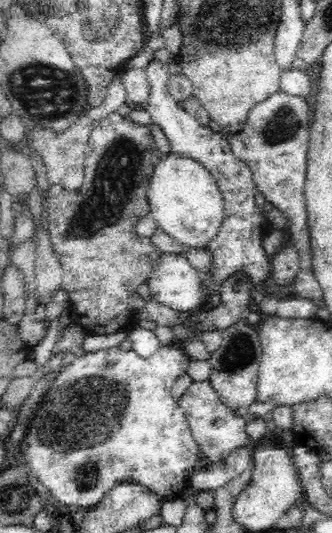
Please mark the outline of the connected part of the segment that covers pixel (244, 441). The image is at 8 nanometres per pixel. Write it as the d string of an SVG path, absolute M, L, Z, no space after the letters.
M194 381L188 391L180 397L180 407L186 415L186 421L190 425L190 431L198 443L200 457L204 463L218 463L230 455L230 451L238 447L254 447L252 439L246 435L246 421L236 415L232 407L228 407L220 393L212 387L210 381Z

